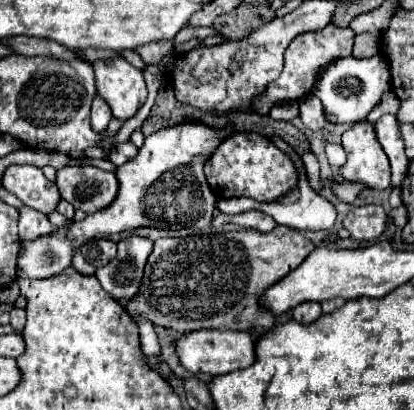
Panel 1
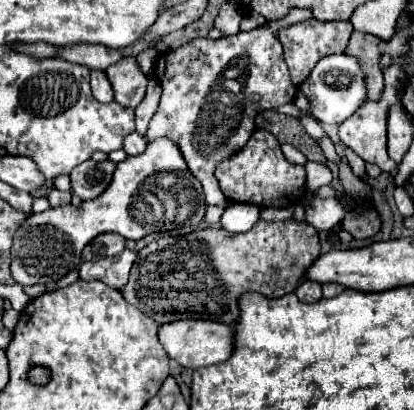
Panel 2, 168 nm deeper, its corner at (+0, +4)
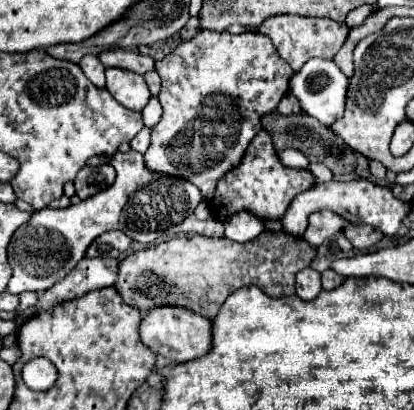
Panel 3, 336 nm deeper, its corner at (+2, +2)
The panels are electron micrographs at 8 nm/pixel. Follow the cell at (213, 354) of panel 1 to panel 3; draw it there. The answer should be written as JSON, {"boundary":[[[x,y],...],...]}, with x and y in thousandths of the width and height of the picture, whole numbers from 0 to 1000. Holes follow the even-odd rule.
{"boundary":[[[389,744],[360,754],[336,793],[341,832],[370,856],[403,871],[413,885],[442,885],[495,866],[510,851],[510,783],[447,749]]]}

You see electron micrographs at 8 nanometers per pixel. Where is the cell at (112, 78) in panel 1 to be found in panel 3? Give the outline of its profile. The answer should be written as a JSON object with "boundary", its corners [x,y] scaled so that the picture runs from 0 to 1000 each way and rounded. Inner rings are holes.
{"boundary":[[[263,163],[254,168],[254,212],[258,222],[307,266],[316,271],[341,271],[365,227],[355,217],[355,202],[345,193],[345,183],[331,183],[321,173],[307,168],[287,168],[287,163]]]}

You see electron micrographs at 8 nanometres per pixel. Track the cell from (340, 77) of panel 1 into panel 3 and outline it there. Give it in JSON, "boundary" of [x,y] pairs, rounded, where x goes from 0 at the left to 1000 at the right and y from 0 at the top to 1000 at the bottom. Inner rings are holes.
{"boundary":[[[746,144],[717,178],[708,178],[708,193],[703,193],[703,207],[698,207],[698,227],[708,227],[722,241],[727,266],[737,276],[761,285],[780,305],[800,310],[804,295],[824,290],[824,276],[833,266],[838,188],[795,144]]]}

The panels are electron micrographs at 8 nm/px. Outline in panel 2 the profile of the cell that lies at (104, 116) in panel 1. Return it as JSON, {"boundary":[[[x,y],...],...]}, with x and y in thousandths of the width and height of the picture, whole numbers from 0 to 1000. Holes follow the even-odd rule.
{"boundary":[[[220,173],[220,222],[239,251],[268,251],[273,246],[273,217],[254,188],[254,173]]]}

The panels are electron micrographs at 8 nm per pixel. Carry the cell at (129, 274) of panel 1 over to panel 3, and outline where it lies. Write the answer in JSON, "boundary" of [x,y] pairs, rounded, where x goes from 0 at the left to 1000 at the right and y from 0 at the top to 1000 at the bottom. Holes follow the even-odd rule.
{"boundary":[[[268,627],[196,632],[186,656],[176,656],[176,666],[167,666],[143,690],[133,690],[109,715],[99,715],[89,729],[89,744],[80,754],[65,754],[56,768],[36,778],[41,798],[51,798],[60,783],[85,773],[104,754],[123,754],[152,734],[176,734],[229,705],[268,700],[283,680],[283,651],[287,651],[287,637]]]}

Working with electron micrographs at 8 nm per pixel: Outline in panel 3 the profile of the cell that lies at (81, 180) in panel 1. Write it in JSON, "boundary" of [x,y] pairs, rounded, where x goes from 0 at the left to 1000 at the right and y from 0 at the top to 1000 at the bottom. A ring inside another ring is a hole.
{"boundary":[[[263,398],[239,407],[200,407],[181,437],[186,480],[210,485],[239,471],[244,461],[258,461],[263,451],[273,451],[273,441],[278,441],[278,412]]]}

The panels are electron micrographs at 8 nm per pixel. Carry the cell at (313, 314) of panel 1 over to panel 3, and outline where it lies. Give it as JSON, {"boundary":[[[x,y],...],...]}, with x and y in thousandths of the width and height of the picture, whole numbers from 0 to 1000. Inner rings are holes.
{"boundary":[[[742,651],[727,666],[717,666],[717,720],[737,734],[761,729],[775,715],[775,671]]]}

